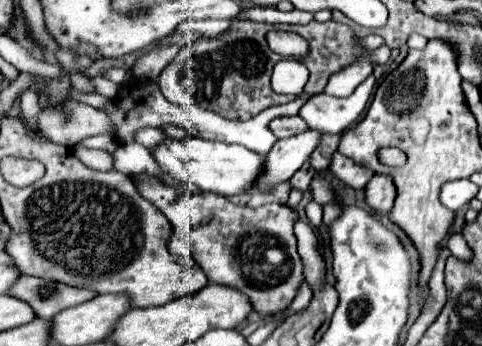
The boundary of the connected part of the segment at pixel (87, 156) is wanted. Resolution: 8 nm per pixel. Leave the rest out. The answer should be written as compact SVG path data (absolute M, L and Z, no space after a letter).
M77 144L73 148L73 154L83 160L87 166L95 168L95 170L111 170L113 168L113 156L107 154L107 152L101 152L101 150L91 150L91 148L85 148L81 144Z

